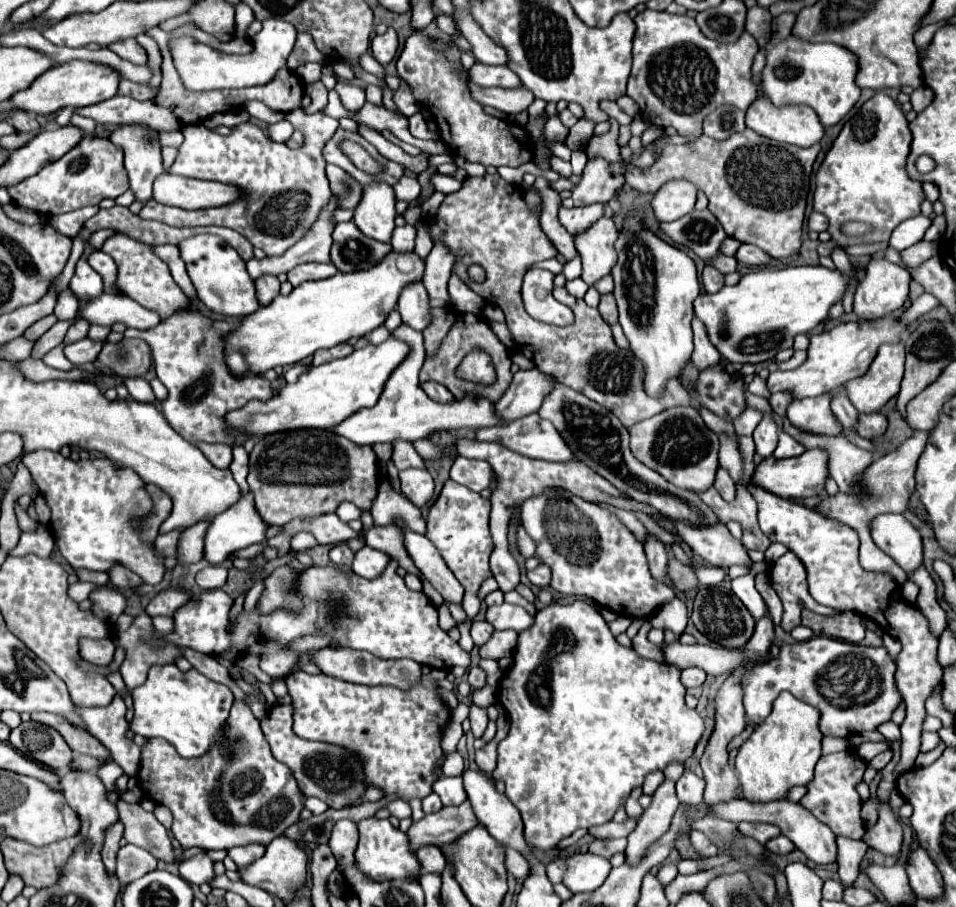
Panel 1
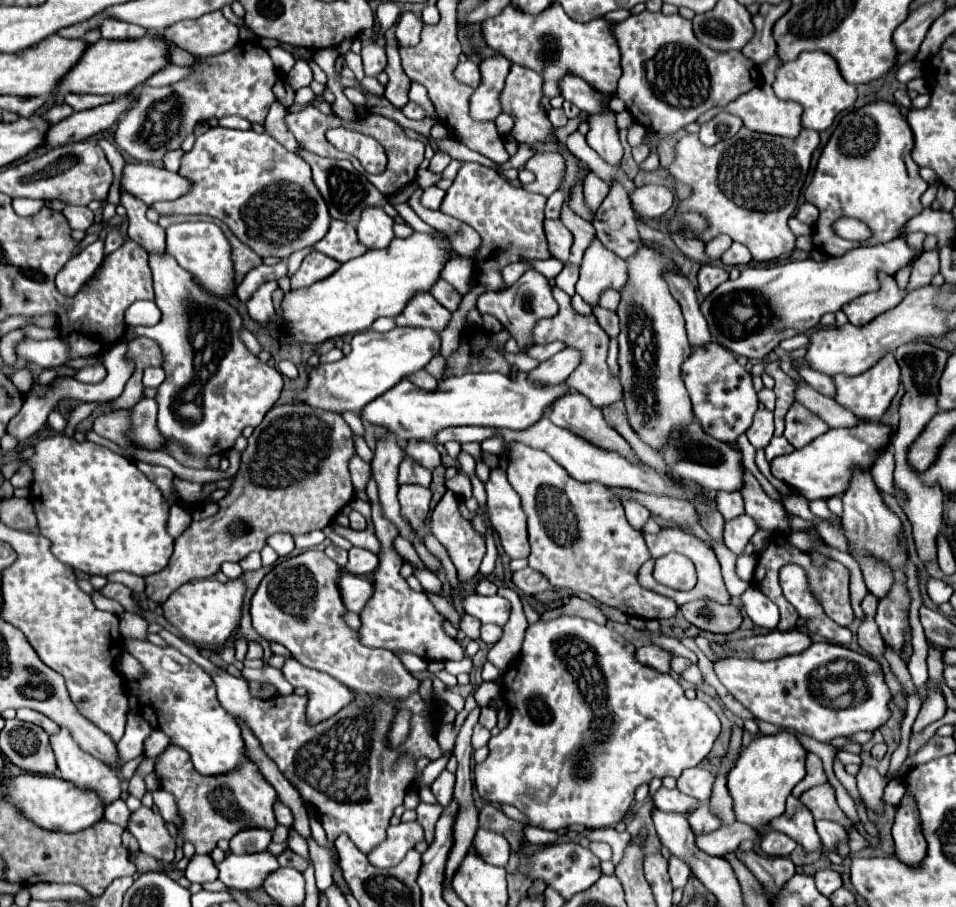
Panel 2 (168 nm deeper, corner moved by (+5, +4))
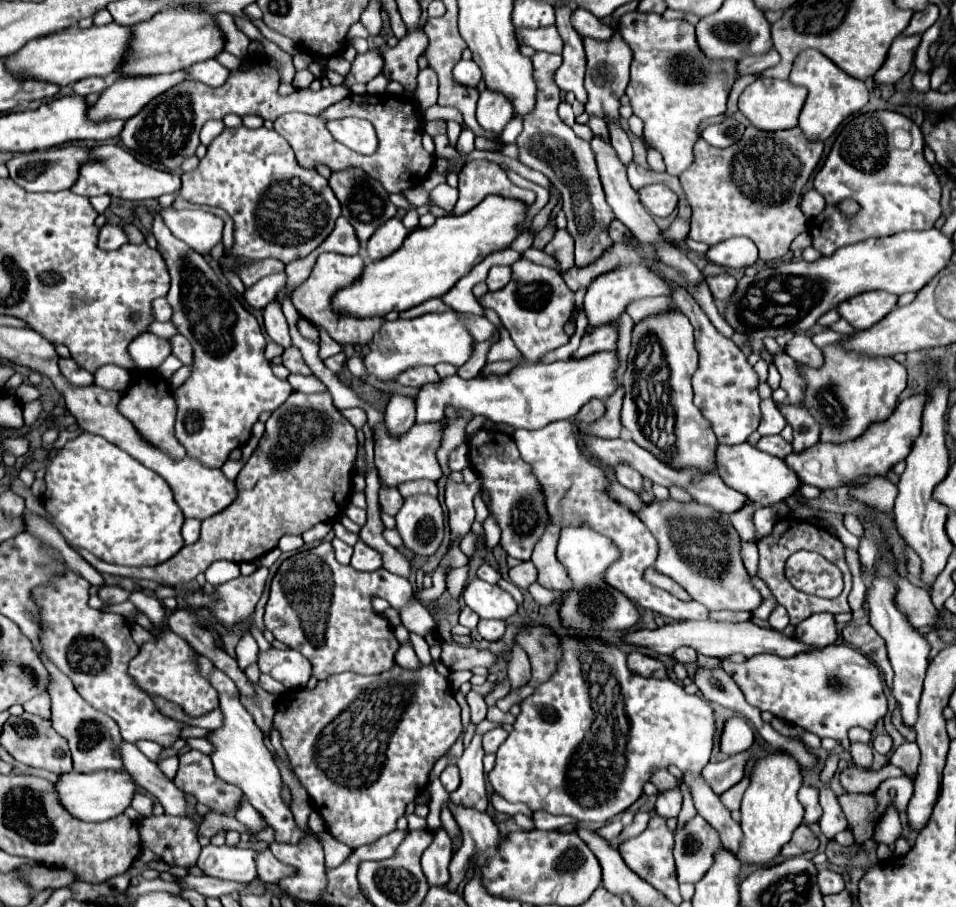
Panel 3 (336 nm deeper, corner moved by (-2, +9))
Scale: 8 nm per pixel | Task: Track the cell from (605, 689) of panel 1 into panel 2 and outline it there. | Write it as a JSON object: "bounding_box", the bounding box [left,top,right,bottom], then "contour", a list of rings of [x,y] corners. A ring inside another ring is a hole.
{"bounding_box":[475,615,721,831],"contour":[[[563,615],[553,621],[537,621],[535,625],[531,625],[525,633],[525,641],[523,641],[523,649],[521,649],[517,665],[511,667],[503,677],[503,695],[501,697],[509,709],[511,721],[497,737],[493,737],[489,741],[489,757],[481,765],[475,767],[475,787],[477,787],[479,795],[481,797],[501,797],[501,803],[509,803],[509,805],[517,807],[523,815],[527,815],[529,825],[537,825],[547,831],[565,829],[573,823],[579,823],[579,825],[585,825],[591,829],[601,829],[601,827],[615,827],[623,819],[623,815],[627,813],[627,809],[631,807],[631,803],[635,799],[635,789],[639,785],[649,783],[653,777],[679,779],[685,769],[697,767],[709,755],[709,751],[721,731],[719,717],[711,711],[711,707],[707,703],[703,703],[699,699],[689,701],[683,693],[683,687],[671,675],[663,675],[663,673],[657,673],[649,667],[641,667],[641,663],[637,663],[633,659],[633,651],[635,651],[635,647],[627,639],[617,635],[613,629],[609,629],[605,625],[597,625],[595,621],[589,621],[589,619]]]}

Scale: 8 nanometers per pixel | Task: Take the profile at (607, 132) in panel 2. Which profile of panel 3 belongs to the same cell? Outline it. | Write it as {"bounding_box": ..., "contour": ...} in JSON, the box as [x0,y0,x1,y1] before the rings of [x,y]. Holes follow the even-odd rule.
{"bounding_box":[584,32,632,122],"contour":[[[618,32],[608,42],[584,38],[584,50],[586,50],[586,58],[588,58],[588,66],[586,66],[586,90],[588,90],[586,112],[590,116],[598,116],[606,122],[618,122],[620,120],[620,112],[618,112],[620,110],[620,96],[624,96],[626,86],[628,86],[628,68],[630,68],[630,60],[632,60],[632,50],[620,38]]]}

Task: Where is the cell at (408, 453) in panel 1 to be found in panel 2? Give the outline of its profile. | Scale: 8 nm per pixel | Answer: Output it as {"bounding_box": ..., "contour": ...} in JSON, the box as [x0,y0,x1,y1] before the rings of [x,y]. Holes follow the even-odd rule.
{"bounding_box":[399,459,431,487],"contour":[[[403,459],[399,467],[399,485],[421,485],[429,487],[431,485],[431,471],[425,471],[425,467],[413,463],[411,459]]]}

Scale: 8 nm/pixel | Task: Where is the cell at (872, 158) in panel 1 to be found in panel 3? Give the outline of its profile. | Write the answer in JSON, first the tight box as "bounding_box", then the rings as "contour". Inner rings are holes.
{"bounding_box":[808,110,940,256],"contour":[[[892,110],[862,112],[844,124],[824,166],[814,178],[814,188],[826,198],[828,208],[810,220],[808,232],[812,246],[824,256],[864,238],[892,236],[904,230],[928,230],[940,218],[940,184],[924,158],[922,132],[910,118]],[[896,128],[912,134],[912,146],[908,150],[898,150],[892,144],[892,132]],[[844,198],[856,200],[862,210],[852,218],[836,214],[836,202]]]}

